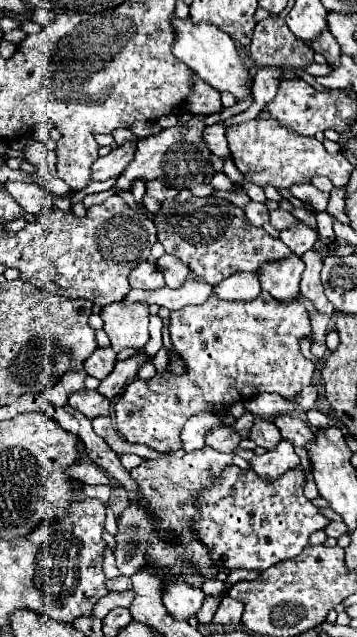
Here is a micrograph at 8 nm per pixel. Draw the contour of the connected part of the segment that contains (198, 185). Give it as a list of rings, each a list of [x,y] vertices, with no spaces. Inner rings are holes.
[[[193,115],[193,119],[185,127],[175,125],[171,129],[163,129],[157,135],[151,135],[151,137],[141,139],[137,143],[137,151],[133,155],[133,161],[119,175],[115,187],[111,187],[109,191],[87,195],[85,201],[83,201],[85,209],[89,209],[89,207],[93,207],[97,203],[105,203],[105,199],[109,199],[113,195],[121,195],[123,191],[131,191],[131,185],[135,181],[139,181],[139,179],[143,183],[149,183],[153,179],[159,179],[159,181],[165,181],[165,185],[169,185],[169,187],[189,189],[193,193],[193,197],[207,197],[207,195],[211,195],[213,193],[213,187],[209,185],[209,179],[215,173],[215,169],[213,169],[213,165],[209,161],[209,149],[207,149],[207,145],[201,139],[201,131],[203,129],[205,129],[203,115]],[[175,137],[181,137],[181,143]]]

